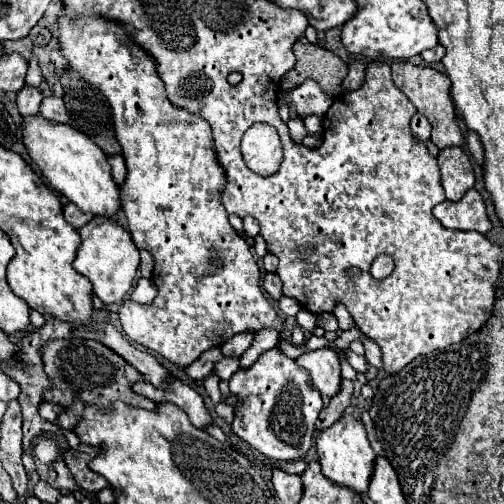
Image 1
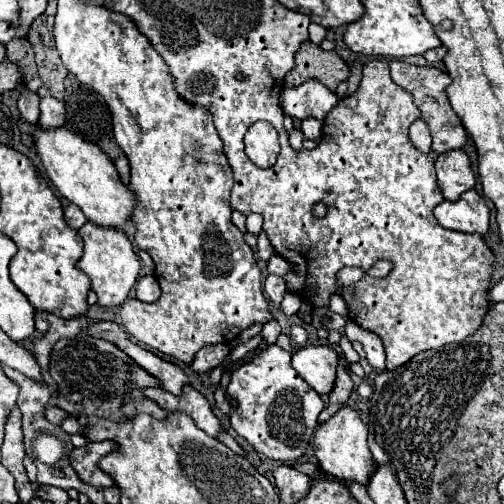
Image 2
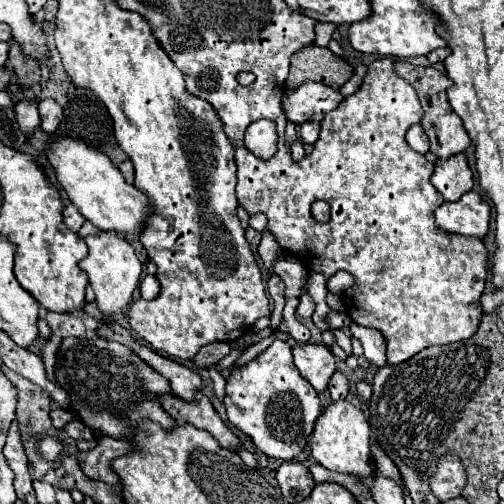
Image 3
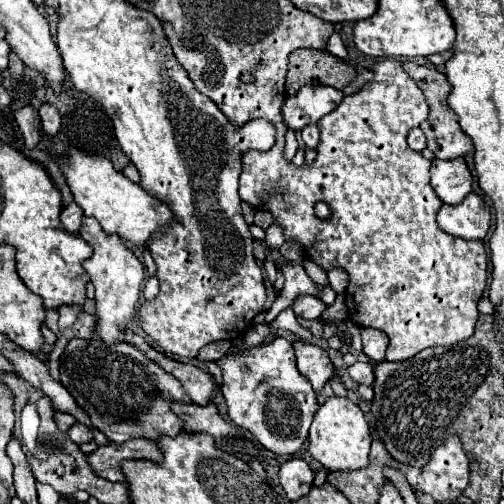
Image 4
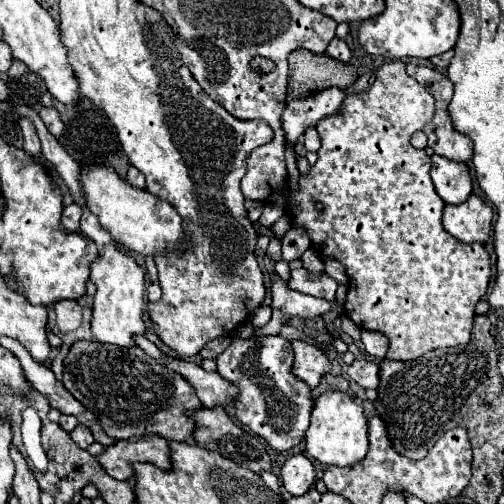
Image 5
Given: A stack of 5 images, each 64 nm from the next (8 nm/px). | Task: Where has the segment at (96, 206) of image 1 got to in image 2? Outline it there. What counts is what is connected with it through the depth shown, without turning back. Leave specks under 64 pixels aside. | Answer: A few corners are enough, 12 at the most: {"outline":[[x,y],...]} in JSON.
{"outline":[[38,126],[56,190],[90,222],[120,228],[136,198],[96,144]]}

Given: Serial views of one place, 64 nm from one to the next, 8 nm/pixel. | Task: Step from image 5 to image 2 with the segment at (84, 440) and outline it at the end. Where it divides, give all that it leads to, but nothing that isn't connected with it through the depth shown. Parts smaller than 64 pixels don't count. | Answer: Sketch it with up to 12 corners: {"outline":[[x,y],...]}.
{"outline":[[66,416],[60,428],[68,434],[82,434],[84,426],[76,416]]}

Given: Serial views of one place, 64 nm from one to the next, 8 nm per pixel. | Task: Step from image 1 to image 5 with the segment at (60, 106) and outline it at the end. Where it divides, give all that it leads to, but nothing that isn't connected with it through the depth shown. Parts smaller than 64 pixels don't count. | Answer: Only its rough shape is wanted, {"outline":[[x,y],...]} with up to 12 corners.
{"outline":[[54,106],[42,108],[42,122],[52,136],[60,138],[64,124]]}

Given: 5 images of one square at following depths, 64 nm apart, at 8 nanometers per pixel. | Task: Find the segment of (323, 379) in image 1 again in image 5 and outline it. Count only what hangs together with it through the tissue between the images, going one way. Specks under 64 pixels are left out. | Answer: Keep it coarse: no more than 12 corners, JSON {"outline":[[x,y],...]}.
{"outline":[[292,340],[294,374],[316,388],[332,370],[328,356]]}

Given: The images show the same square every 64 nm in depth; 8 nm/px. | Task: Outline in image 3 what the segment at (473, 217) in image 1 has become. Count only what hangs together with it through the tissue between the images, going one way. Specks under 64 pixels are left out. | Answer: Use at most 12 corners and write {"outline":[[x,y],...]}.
{"outline":[[474,190],[436,208],[436,224],[484,238],[490,206]]}

